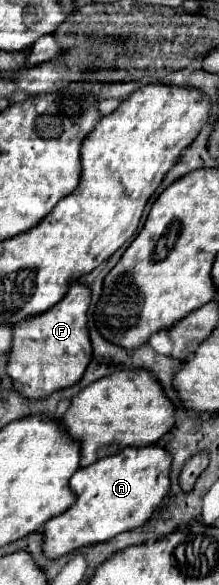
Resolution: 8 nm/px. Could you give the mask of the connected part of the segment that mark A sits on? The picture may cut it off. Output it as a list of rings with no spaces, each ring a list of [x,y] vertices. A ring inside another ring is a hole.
[[[158,445],[128,447],[118,455],[78,469],[70,479],[70,489],[76,493],[76,501],[66,513],[50,519],[42,527],[42,553],[48,559],[58,559],[80,547],[104,543],[118,533],[142,527],[166,497],[170,487],[168,473],[170,455]]]

